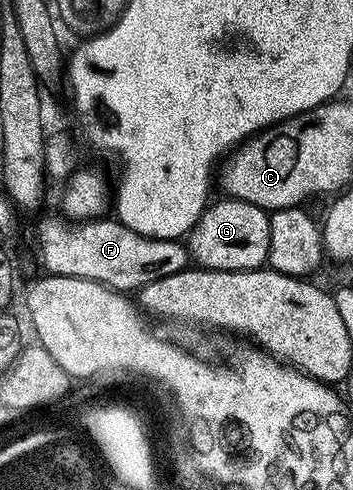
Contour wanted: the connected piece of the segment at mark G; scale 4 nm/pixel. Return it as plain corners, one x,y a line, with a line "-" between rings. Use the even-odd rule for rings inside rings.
226,197
225,202
214,201
206,205
201,219
196,222
187,235
188,257
203,270
259,270
269,261
271,228
269,227
270,211
250,202
239,202

